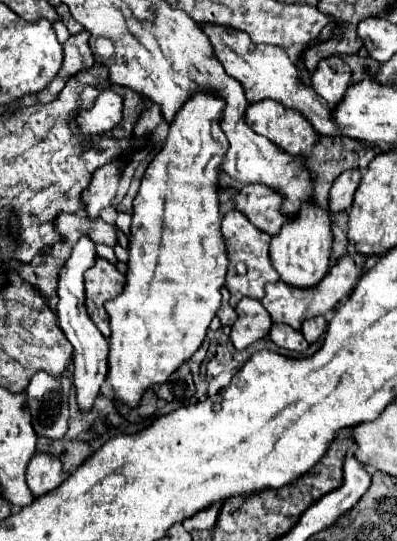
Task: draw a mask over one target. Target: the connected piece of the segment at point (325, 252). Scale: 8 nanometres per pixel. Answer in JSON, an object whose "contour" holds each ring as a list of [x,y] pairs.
{"contour":[[[315,203],[303,205],[303,211],[291,221],[287,221],[279,235],[271,239],[269,257],[271,265],[279,273],[281,281],[297,287],[297,289],[311,289],[323,279],[329,271],[329,255],[331,255],[331,221],[329,215],[319,209]]]}

